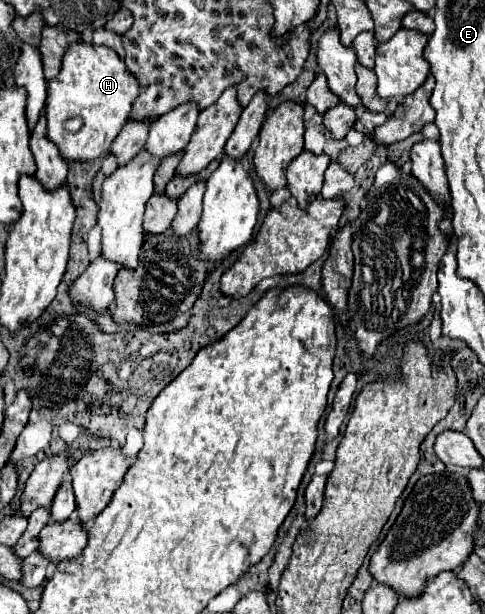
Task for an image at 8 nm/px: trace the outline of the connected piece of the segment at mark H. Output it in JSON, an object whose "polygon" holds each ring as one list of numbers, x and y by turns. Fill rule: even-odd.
{"polygon":[[44,26,38,50,42,54,44,76,46,80,52,78,48,82,48,100,44,108,48,138,58,146,66,160,92,162,106,156,118,132,128,122,132,102,140,94,138,78,126,70,124,60,112,48,86,44,78,32,64,30,62,26]]}

